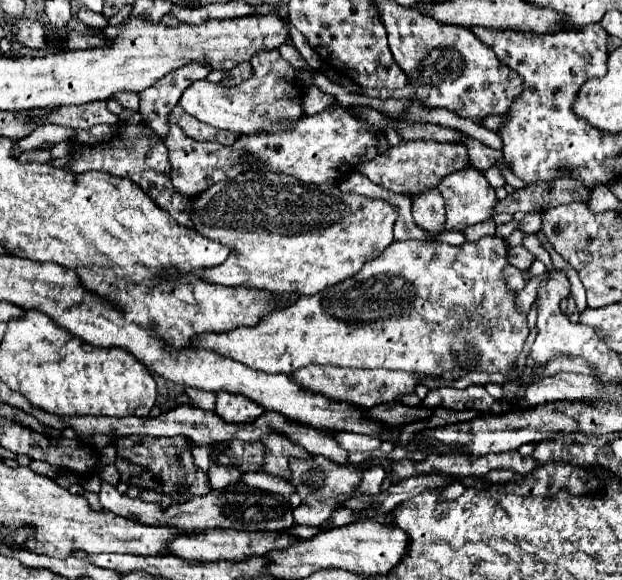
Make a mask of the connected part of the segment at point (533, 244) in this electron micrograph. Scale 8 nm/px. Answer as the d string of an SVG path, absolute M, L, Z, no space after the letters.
M527 234L523 239L523 245L539 259L545 263L547 270L553 269L549 253L544 249L534 234Z

